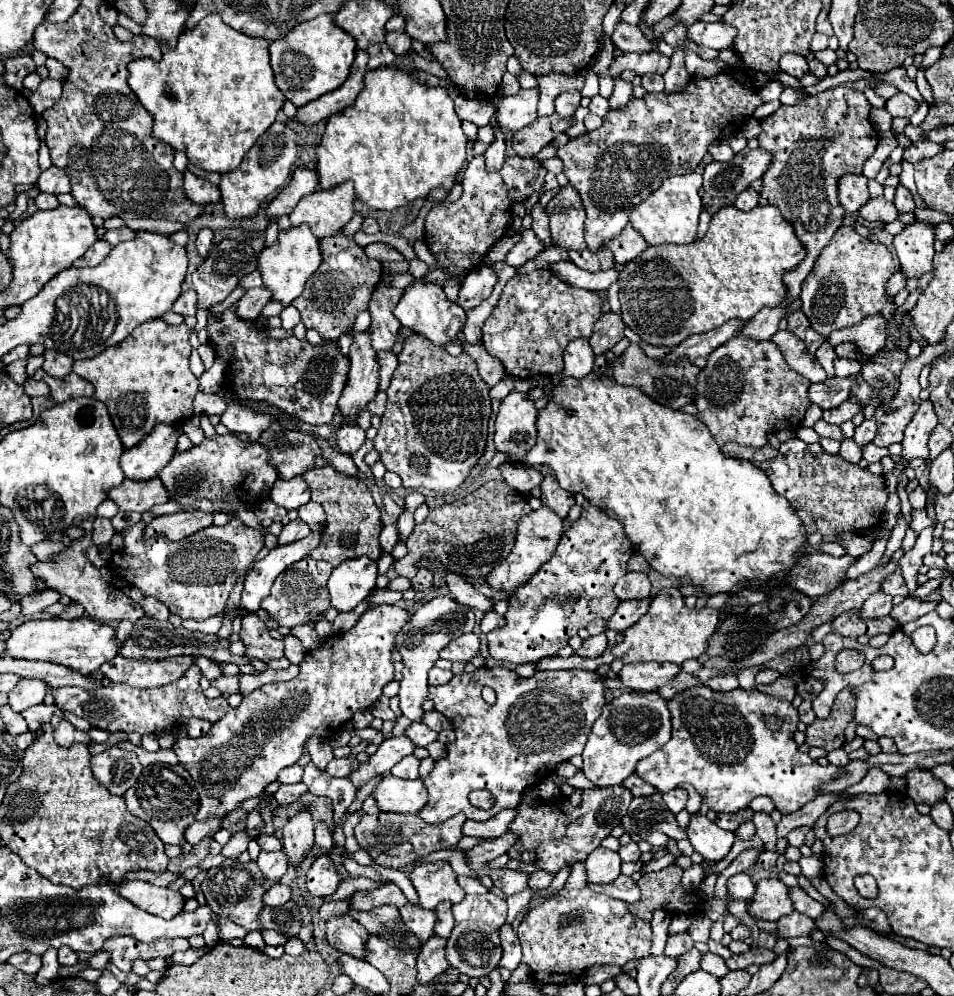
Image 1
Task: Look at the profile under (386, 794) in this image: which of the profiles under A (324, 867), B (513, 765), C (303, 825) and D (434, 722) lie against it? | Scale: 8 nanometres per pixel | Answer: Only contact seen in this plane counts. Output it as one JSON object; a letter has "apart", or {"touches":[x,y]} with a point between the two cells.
{"A":"apart","B":{"touches":[428,796]},"C":"apart","D":"apart"}

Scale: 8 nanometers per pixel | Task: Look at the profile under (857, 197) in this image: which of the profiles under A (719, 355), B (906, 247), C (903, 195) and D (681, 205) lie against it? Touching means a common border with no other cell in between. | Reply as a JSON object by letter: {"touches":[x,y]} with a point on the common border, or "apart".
{"A":"apart","B":"apart","C":"apart","D":"apart"}

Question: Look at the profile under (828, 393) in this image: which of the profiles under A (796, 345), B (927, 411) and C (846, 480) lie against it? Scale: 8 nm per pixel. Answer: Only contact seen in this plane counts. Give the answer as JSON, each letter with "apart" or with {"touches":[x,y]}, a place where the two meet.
{"A":{"touches":[819,382]},"B":"apart","C":"apart"}

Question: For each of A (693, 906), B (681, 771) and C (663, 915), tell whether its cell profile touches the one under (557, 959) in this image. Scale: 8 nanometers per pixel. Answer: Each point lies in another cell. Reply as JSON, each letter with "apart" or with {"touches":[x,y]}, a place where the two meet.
{"A":{"touches":[635,914]},"B":"apart","C":{"touches":[652,937]}}

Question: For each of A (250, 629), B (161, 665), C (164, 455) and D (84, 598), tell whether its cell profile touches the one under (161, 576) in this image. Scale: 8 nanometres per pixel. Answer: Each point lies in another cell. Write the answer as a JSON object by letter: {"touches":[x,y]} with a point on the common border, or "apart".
{"A":"apart","B":"apart","C":"apart","D":{"touches":[109,570]}}

